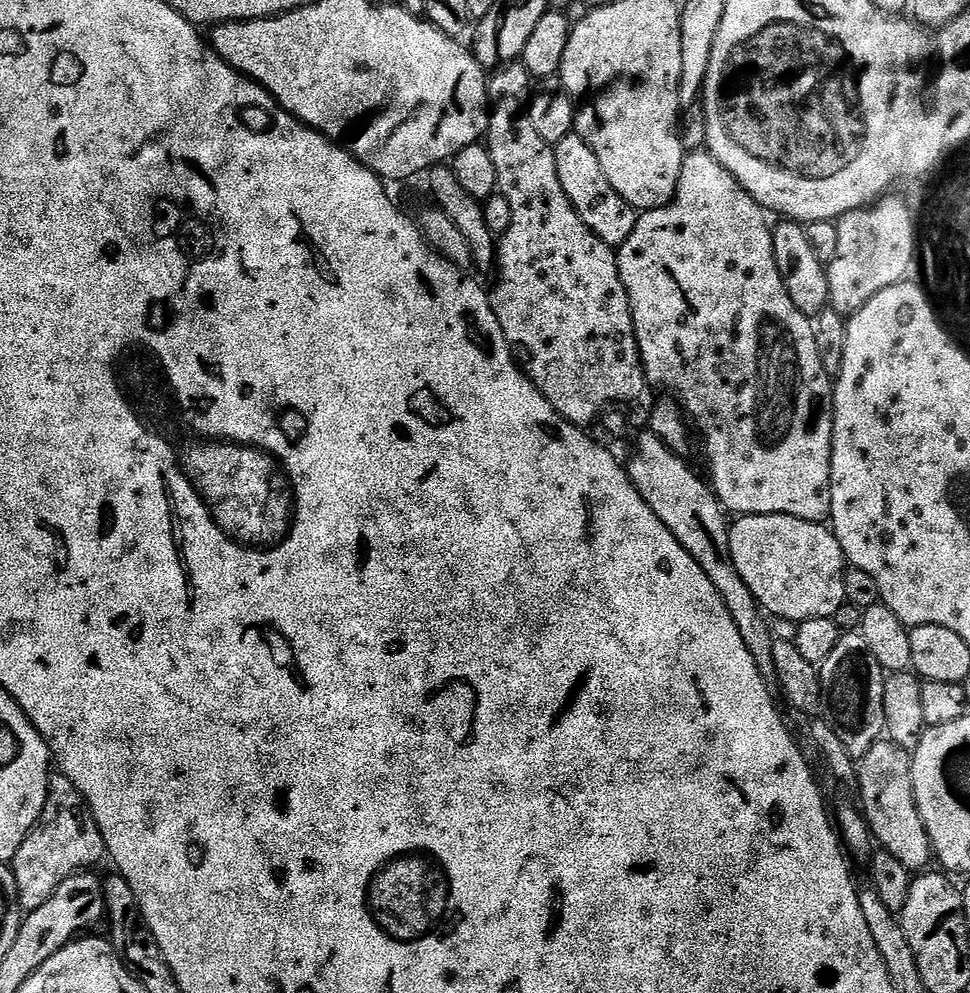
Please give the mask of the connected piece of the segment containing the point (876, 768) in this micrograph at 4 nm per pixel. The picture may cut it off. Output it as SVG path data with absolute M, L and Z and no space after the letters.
M882 738L877 744L870 746L868 753L858 760L859 784L859 803L879 847L894 854L894 858L898 858L898 862L902 862L902 866L906 866L913 874L927 869L928 859L931 861L934 853L914 798L912 758L909 749L898 746L887 738Z

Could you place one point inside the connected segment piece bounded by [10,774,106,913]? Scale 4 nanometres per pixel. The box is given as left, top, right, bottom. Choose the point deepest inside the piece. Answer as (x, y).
(65, 841)

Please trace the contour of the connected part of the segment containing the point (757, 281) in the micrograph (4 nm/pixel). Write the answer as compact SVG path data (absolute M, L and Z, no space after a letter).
M701 150L688 152L678 178L676 196L664 208L649 208L636 217L634 234L619 245L616 252L618 270L622 286L630 298L630 310L634 318L636 341L640 347L640 360L644 363L644 375L647 383L656 388L664 387L684 409L684 415L694 425L694 432L700 435L704 443L704 456L708 459L710 487L716 493L717 500L729 513L740 516L761 516L762 514L786 514L802 518L806 522L823 524L831 517L830 502L830 466L832 465L832 389L833 377L824 372L819 358L818 342L815 341L814 324L805 316L788 293L788 285L778 274L772 245L772 228L769 217L760 203L745 190L712 156L711 152Z

